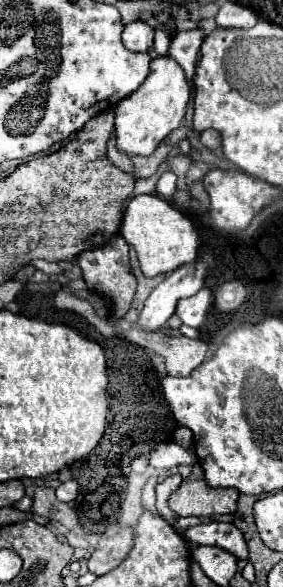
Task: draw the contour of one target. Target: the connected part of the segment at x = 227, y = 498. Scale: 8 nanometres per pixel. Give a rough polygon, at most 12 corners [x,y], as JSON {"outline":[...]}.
{"outline":[[202,466],[168,498],[178,516],[232,514],[238,492],[206,484]]}

